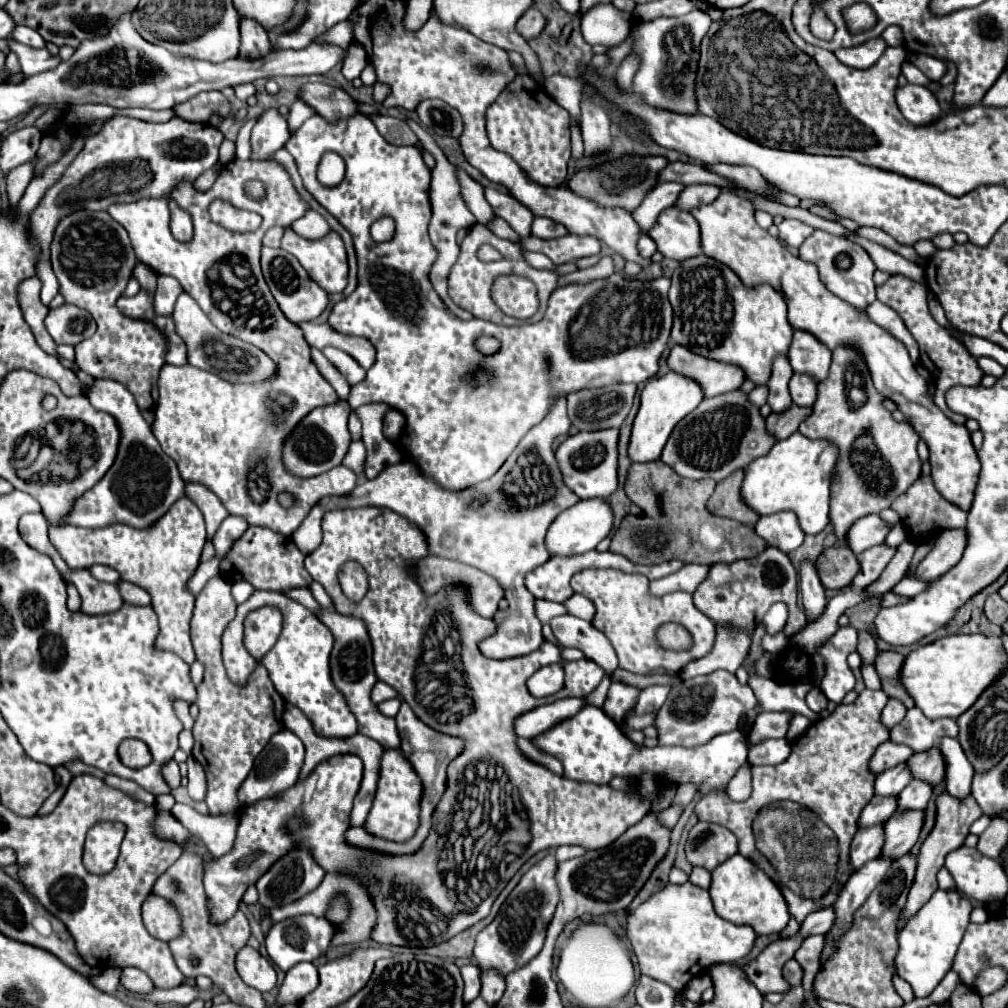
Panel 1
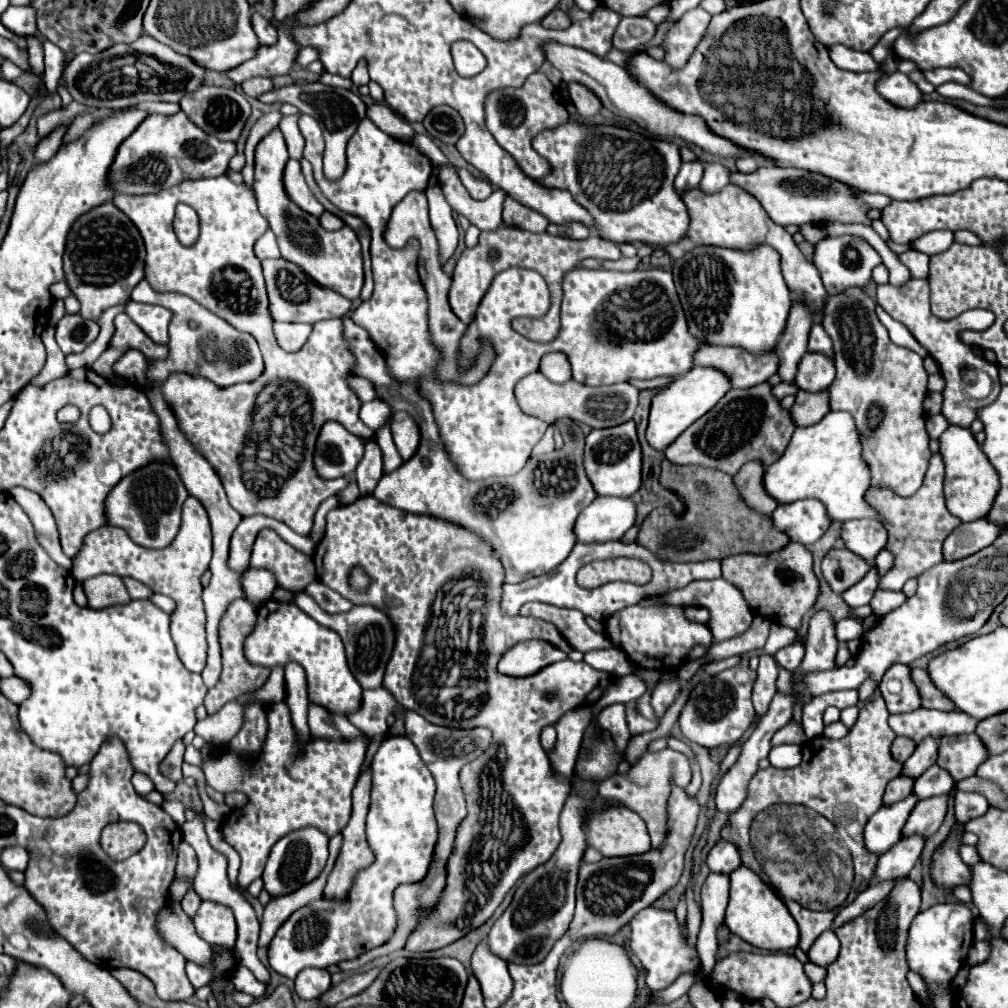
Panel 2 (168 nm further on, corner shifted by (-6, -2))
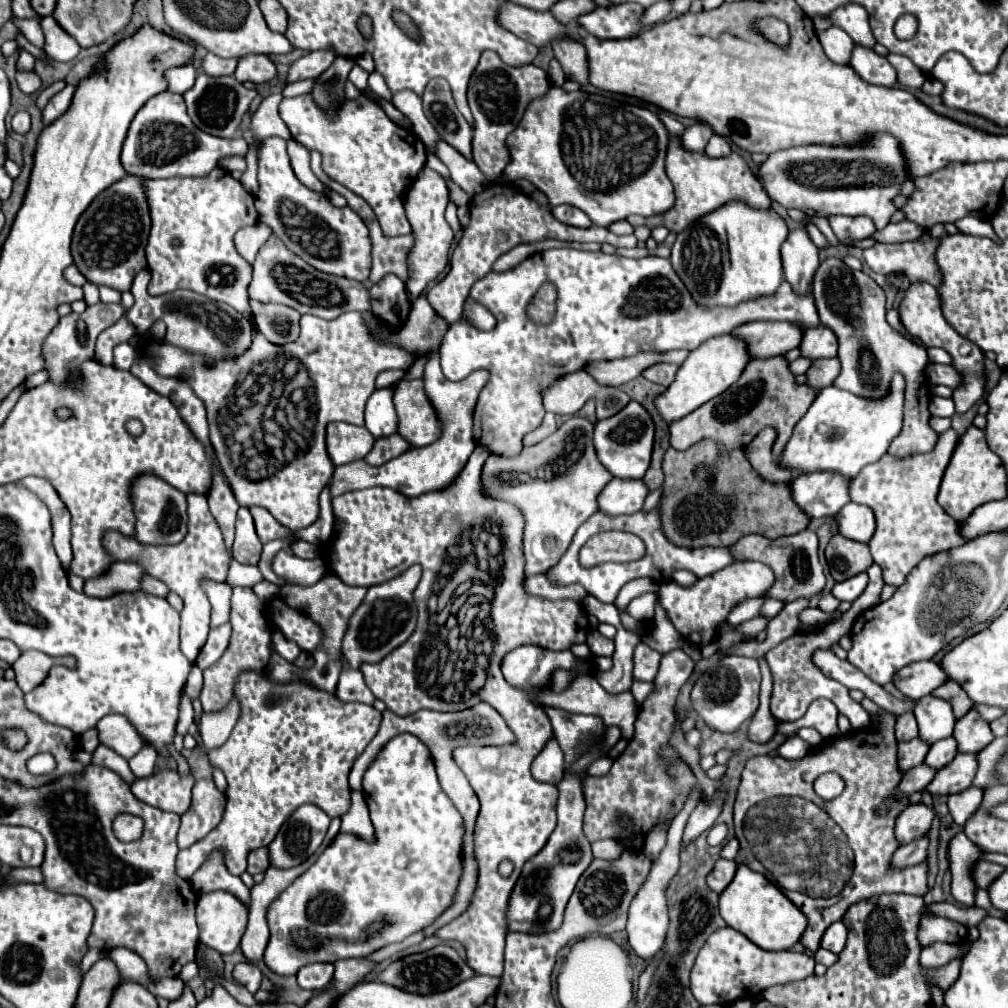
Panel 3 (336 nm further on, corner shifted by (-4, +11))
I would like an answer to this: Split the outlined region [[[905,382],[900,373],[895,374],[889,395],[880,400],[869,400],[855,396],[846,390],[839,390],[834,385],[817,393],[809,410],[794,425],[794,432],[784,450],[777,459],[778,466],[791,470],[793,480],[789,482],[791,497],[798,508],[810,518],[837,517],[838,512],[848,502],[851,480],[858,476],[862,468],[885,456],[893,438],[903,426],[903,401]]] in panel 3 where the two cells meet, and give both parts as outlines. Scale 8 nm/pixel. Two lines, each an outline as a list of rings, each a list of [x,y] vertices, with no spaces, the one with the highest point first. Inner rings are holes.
[[[900,373],[895,374],[889,395],[880,400],[869,400],[855,396],[846,390],[839,390],[834,385],[817,393],[809,410],[794,425],[794,432],[784,450],[777,459],[778,466],[791,470],[793,474],[805,475],[814,472],[835,472],[851,481],[858,476],[862,468],[885,456],[893,438],[903,426],[903,401],[905,382]]]
[[[835,472],[794,474],[789,482],[791,497],[810,518],[837,517],[848,502],[851,481]]]

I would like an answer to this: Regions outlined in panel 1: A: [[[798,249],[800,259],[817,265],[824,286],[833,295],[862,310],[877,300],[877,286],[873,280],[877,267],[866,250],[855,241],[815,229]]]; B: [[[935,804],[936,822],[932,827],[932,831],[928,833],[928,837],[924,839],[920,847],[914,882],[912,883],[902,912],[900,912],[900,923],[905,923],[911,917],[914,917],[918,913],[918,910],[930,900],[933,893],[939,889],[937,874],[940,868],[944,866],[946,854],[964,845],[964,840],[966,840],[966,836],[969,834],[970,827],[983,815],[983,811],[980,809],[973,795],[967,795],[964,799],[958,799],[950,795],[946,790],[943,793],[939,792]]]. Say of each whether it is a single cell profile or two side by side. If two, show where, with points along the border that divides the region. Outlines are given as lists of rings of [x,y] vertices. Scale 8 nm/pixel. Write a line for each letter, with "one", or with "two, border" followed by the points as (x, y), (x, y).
A: one
B: one

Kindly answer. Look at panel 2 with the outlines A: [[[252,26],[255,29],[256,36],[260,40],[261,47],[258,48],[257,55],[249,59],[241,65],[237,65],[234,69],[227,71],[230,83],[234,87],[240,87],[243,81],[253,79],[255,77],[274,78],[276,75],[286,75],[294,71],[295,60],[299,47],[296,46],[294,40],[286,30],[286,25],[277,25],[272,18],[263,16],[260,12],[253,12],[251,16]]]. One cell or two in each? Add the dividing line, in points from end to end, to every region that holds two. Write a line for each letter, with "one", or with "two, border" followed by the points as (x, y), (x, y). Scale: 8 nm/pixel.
A: two, border (278, 25), (276, 27), (277, 39), (272, 44), (261, 46)

